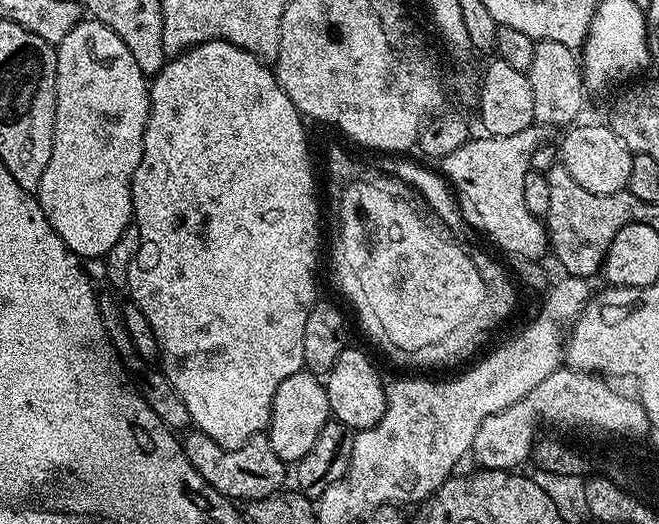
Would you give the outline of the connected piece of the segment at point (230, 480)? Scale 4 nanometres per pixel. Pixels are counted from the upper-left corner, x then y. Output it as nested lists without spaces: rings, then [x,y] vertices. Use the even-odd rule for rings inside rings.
[[[188,430],[183,433],[182,443],[186,458],[190,458],[190,466],[194,466],[194,470],[202,474],[204,481],[214,486],[214,490],[233,502],[261,500],[285,487],[286,465],[282,458],[278,458],[278,454],[274,454],[274,446],[270,446],[267,435],[250,438],[250,442],[246,442],[246,446],[238,450],[226,450],[215,444],[205,432]]]

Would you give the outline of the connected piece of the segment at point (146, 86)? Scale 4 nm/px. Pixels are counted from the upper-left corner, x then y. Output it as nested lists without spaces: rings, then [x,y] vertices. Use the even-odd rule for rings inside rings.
[[[95,18],[81,19],[78,26],[74,26],[74,30],[70,30],[70,34],[66,34],[66,38],[62,38],[62,42],[56,48],[56,125],[54,126],[54,150],[50,154],[50,166],[46,166],[46,174],[42,174],[42,182],[40,183],[40,191],[38,199],[40,201],[40,209],[46,214],[46,218],[50,222],[50,226],[54,226],[54,230],[58,234],[58,238],[62,238],[62,242],[66,242],[66,246],[75,256],[87,258],[87,256],[97,256],[103,258],[108,255],[110,246],[114,246],[114,242],[118,242],[118,237],[122,235],[122,230],[126,230],[128,224],[133,223],[132,215],[132,179],[138,170],[138,162],[142,162],[142,150],[144,149],[144,131],[148,125],[148,109],[150,107],[150,84],[142,74],[142,70],[138,70],[138,62],[134,62],[134,57],[130,55],[130,50],[126,46],[126,42],[122,42],[122,38],[118,38],[118,34],[114,34],[114,30],[110,30],[106,25]]]

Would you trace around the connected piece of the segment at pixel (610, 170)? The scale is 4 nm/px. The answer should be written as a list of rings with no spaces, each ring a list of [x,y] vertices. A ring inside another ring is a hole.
[[[607,123],[579,124],[569,127],[565,131],[569,132],[558,143],[558,162],[564,167],[566,174],[570,174],[570,178],[574,178],[574,182],[578,182],[582,190],[590,190],[590,194],[609,196],[625,191],[633,153],[624,147]]]

